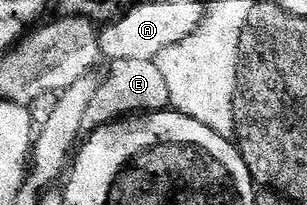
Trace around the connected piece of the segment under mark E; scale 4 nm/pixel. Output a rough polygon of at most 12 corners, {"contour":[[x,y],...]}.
{"contour":[[155,60],[118,61],[100,81],[85,133],[169,107]]}

